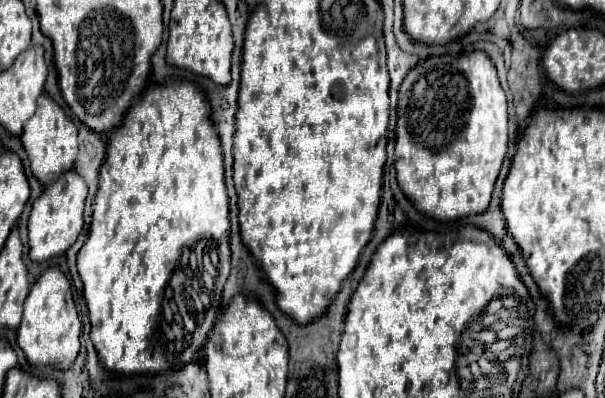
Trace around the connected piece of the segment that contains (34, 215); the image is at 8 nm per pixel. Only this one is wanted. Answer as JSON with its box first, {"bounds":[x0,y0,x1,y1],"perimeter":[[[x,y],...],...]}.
{"bounds":[28,170,88,264],"perimeter":[[[74,170],[64,174],[52,186],[44,188],[42,196],[34,202],[30,218],[28,218],[28,244],[30,244],[28,258],[32,262],[42,264],[54,256],[60,256],[76,242],[84,224],[82,212],[84,212],[86,192],[88,192],[86,182]]]}

